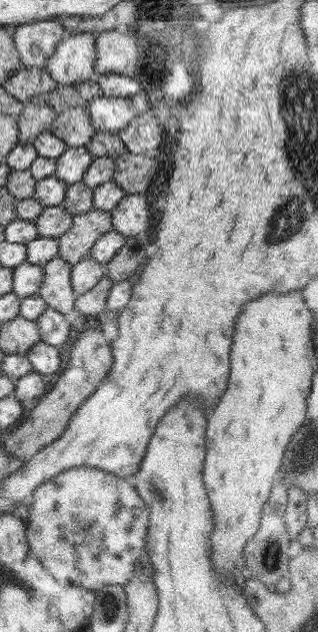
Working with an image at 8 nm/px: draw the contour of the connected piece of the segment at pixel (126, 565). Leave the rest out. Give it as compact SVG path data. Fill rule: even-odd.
M76 467L49 478L33 491L33 505L28 512L26 540L45 571L59 582L92 592L106 585L124 586L133 575L137 558L145 550L150 518L148 505L125 479L99 469Z

